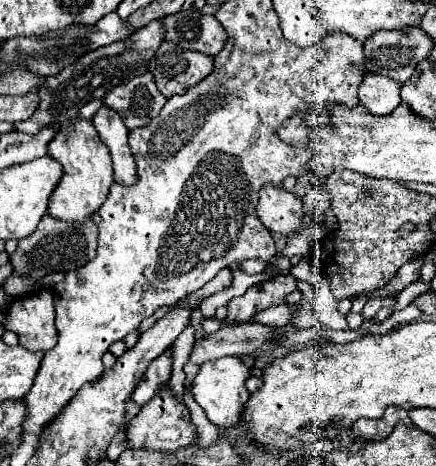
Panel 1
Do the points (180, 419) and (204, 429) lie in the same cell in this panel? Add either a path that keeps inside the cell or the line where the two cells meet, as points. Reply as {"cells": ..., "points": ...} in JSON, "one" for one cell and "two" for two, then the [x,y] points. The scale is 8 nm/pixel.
{"cells":"two","points":[[182,402],[188,407],[188,410],[190,411],[190,420],[192,421],[192,424],[194,425],[196,431],[195,445]]}

